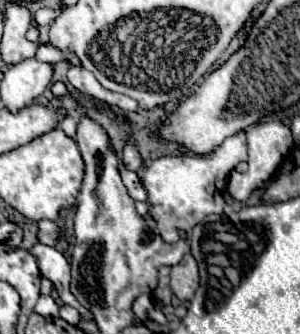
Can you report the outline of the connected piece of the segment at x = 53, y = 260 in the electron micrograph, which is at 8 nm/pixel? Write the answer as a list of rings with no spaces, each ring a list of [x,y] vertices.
[[[39,242],[36,243],[36,246],[30,252],[32,252],[32,256],[36,256],[42,276],[52,280],[52,284],[58,290],[62,302],[68,304],[68,306],[78,308],[80,306],[78,300],[70,292],[70,264],[64,258],[64,254],[58,252],[56,248],[52,248],[52,246],[44,246],[44,244]]]

